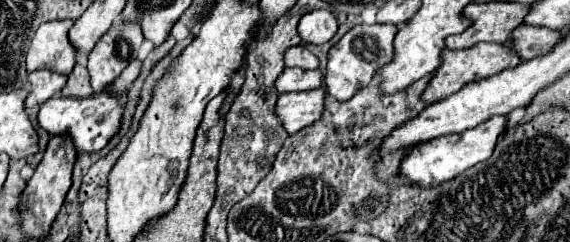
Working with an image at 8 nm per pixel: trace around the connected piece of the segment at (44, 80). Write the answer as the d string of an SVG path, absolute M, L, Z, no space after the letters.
M42 69L42 71L32 71L28 75L28 81L30 81L30 95L26 99L26 107L34 107L58 95L66 85L66 75Z

